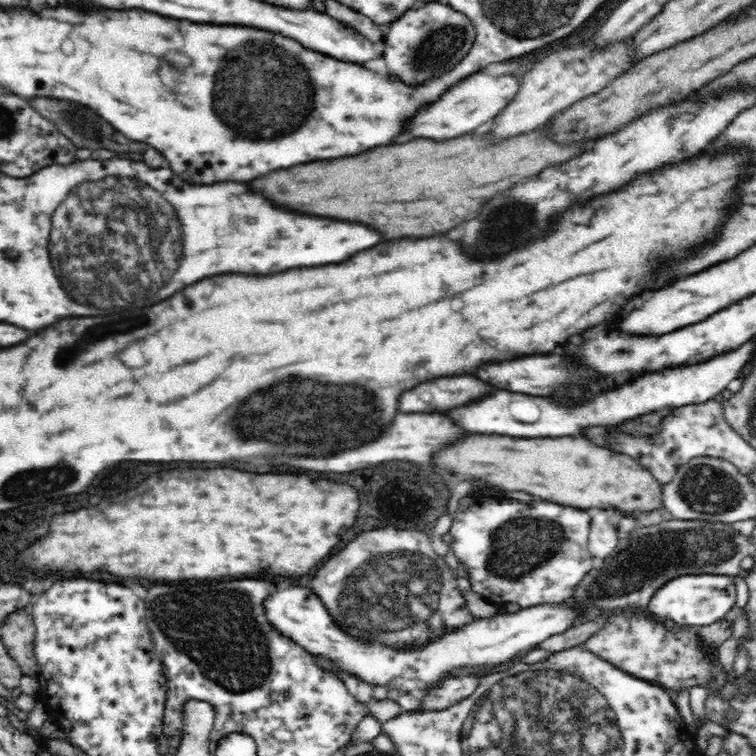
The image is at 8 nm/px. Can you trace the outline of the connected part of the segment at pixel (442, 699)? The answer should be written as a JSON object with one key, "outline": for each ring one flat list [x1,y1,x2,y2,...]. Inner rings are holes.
{"outline":[[475,676,446,677,442,679,437,687,430,689,422,700,424,711,436,711,448,708,459,700,467,699,479,683]]}

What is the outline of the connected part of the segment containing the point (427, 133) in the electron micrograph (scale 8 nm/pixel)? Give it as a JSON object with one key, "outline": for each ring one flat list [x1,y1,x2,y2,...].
{"outline":[[476,72,450,86,435,101,418,105,416,114,404,128,404,136,446,142,472,133,488,120,492,120,513,99,513,96,516,96,520,83,521,81,516,75,492,76]]}

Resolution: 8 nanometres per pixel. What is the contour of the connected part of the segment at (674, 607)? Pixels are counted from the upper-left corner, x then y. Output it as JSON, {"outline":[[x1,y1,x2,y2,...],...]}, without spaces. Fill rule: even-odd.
{"outline":[[716,573,678,576,674,580,668,580,662,588,658,588,642,611,657,620,672,620,679,626,708,626,724,619,735,604,736,594,733,584,732,578]]}

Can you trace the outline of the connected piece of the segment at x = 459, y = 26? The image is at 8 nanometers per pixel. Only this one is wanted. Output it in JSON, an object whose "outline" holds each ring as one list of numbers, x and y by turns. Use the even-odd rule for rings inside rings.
{"outline":[[430,2,420,10,408,10,402,18,391,23,384,36,382,58,388,74,400,78,408,86,420,86,428,80,440,78,458,64,472,48,472,26,465,16,448,6]]}

